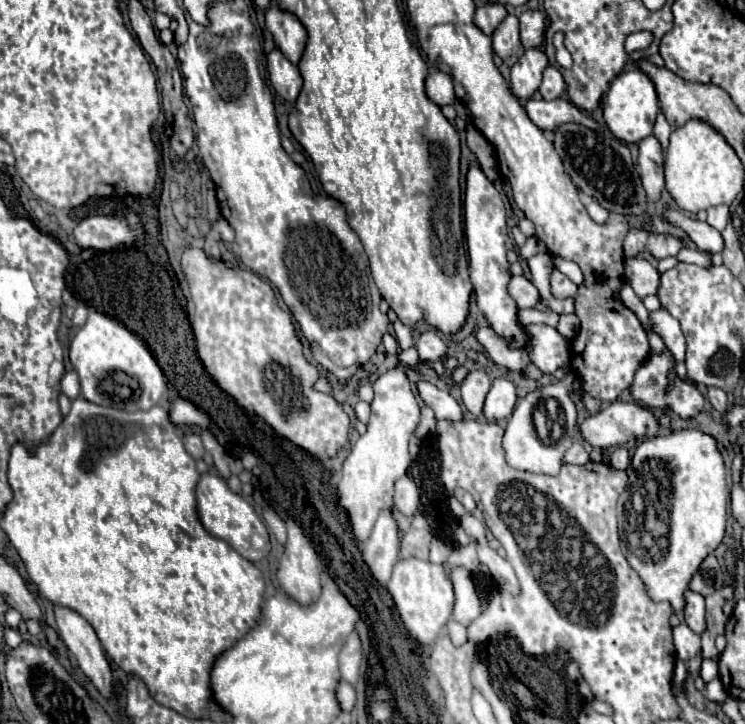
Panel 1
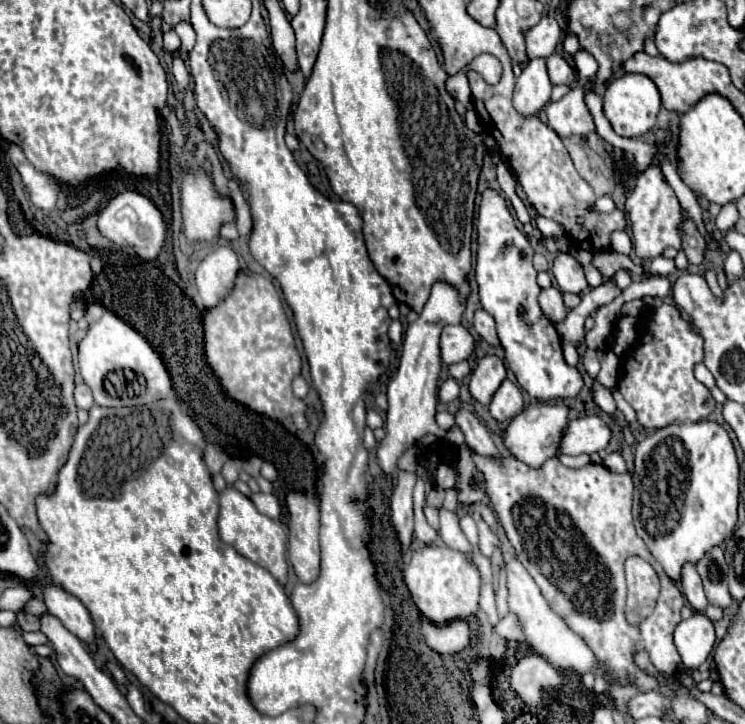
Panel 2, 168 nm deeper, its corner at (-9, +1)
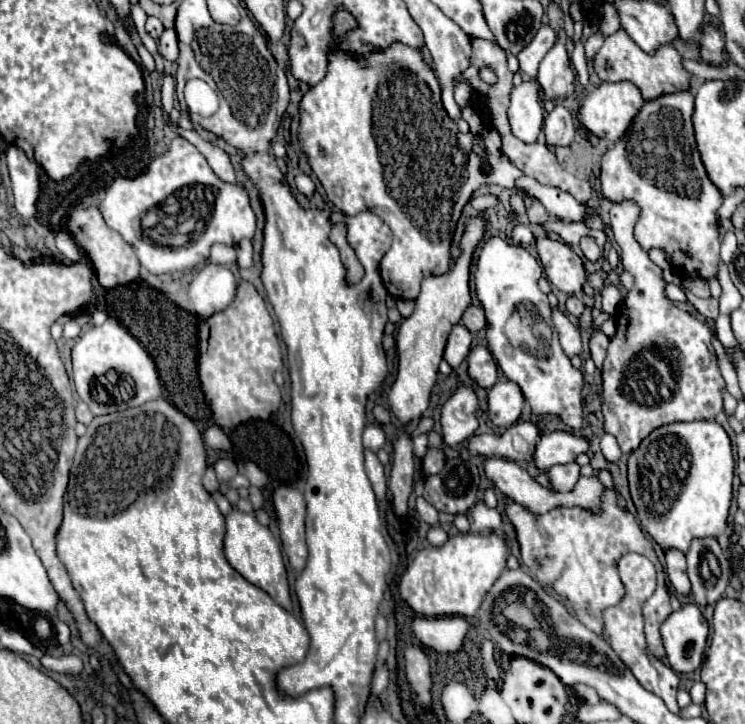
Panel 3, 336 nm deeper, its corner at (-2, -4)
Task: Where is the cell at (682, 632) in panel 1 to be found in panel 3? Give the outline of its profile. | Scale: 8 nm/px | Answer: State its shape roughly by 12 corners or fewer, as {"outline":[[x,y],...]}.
{"outline":[[688,603],[662,625],[676,673],[702,665],[708,621]]}

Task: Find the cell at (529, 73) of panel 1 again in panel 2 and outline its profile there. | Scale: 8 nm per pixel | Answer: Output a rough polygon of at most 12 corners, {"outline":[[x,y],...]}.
{"outline":[[529,60],[515,84],[515,110],[537,116],[551,98],[545,60]]}

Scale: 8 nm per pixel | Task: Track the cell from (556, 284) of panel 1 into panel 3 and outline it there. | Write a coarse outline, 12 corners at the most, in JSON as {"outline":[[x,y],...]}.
{"outline":[[550,237],[536,239],[548,281],[566,295],[586,281],[582,259]]}

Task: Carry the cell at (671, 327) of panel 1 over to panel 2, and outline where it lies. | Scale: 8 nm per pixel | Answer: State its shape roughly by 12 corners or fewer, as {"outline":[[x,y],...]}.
{"outline":[[703,364],[695,366],[695,378],[707,388],[715,386],[713,374]]}

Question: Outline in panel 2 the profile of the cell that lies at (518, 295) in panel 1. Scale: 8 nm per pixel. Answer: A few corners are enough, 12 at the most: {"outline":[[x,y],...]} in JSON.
{"outline":[[547,288],[539,294],[545,316],[559,324],[565,320],[561,292]]}

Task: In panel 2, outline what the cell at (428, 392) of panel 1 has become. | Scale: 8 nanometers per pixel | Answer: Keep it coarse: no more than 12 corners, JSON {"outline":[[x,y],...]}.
{"outline":[[459,410],[455,422],[465,442],[481,456],[501,458],[489,430],[471,412]]}

